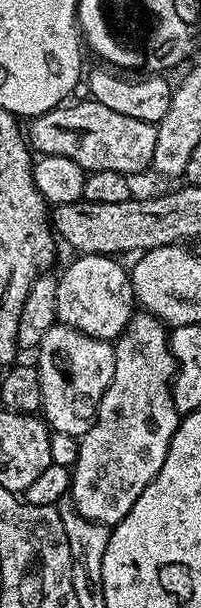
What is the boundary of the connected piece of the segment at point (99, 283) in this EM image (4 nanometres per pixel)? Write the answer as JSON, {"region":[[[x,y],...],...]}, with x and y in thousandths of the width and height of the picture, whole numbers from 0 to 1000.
{"region":[[[408,418],[373,424],[373,431],[313,451],[284,452],[279,513],[289,530],[463,556],[582,558],[587,551],[627,541],[677,510],[667,469],[647,465],[632,439],[607,439],[582,431],[592,426],[542,418]]]}

